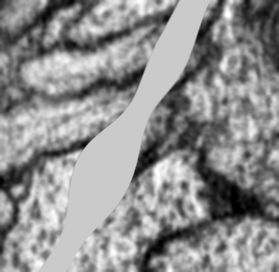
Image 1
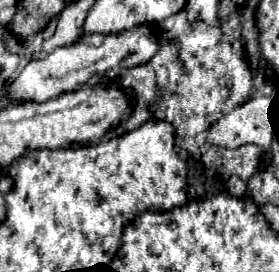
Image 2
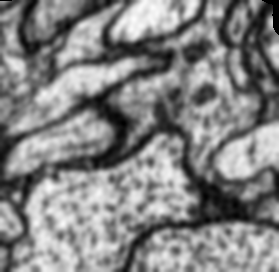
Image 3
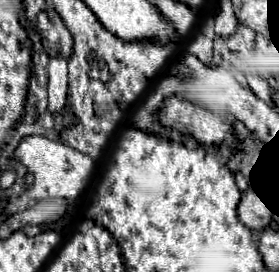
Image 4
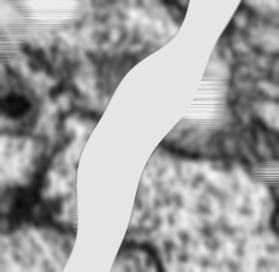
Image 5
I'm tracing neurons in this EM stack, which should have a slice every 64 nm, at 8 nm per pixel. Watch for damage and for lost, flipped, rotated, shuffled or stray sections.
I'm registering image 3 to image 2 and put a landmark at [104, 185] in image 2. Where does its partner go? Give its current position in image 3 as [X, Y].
[122, 205]

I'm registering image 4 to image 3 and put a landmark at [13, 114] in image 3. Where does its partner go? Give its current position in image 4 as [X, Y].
[256, 95]

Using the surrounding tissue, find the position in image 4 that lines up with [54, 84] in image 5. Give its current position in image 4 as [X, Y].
[110, 97]

